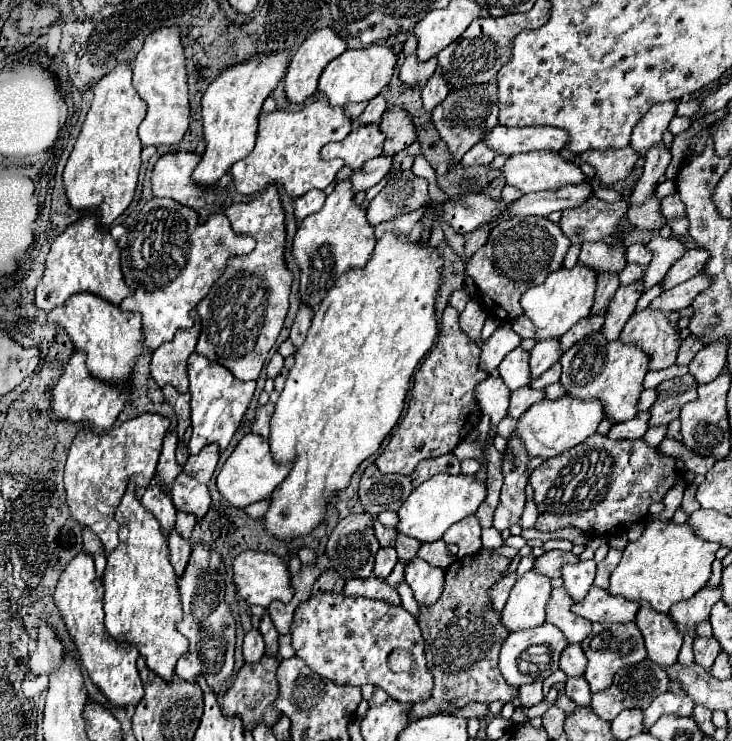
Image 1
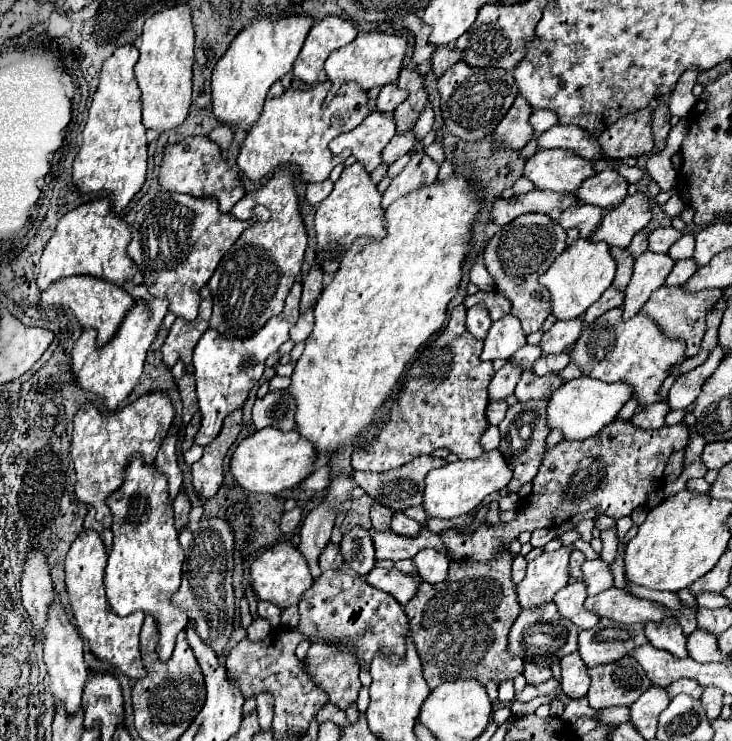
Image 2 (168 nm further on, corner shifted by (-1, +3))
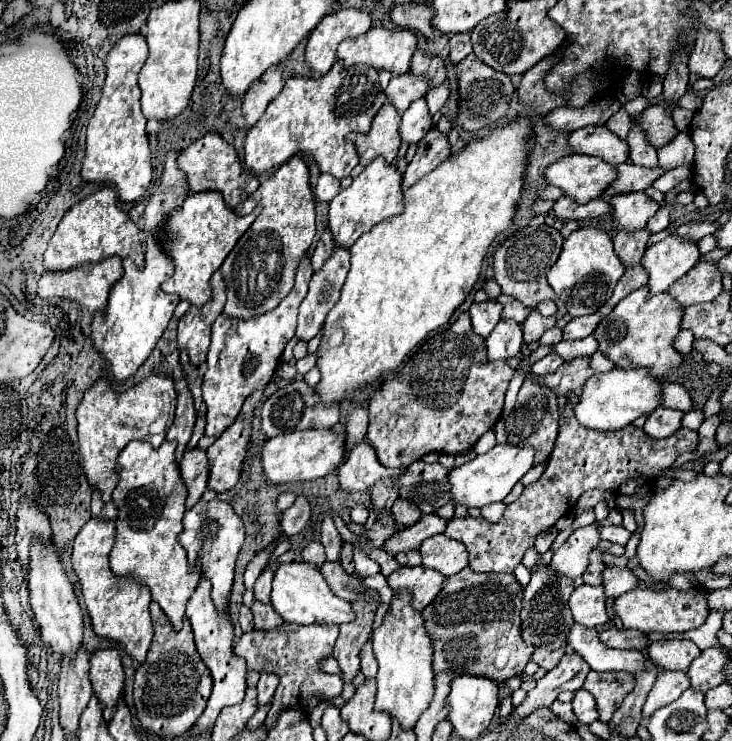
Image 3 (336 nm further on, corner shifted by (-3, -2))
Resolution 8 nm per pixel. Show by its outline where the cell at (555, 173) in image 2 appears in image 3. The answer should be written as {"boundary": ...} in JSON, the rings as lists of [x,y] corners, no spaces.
{"boundary":[[[569,154],[547,166],[543,176],[549,184],[563,190],[565,196],[587,204],[589,200],[599,198],[615,180],[615,168],[597,156]]]}

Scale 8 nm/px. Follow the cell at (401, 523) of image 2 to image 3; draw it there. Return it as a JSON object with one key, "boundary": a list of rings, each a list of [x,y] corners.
{"boundary":[[[399,498],[391,508],[391,516],[395,520],[395,526],[409,528],[421,518],[421,512],[419,512],[419,508],[413,506],[413,502],[407,502],[407,500]]]}

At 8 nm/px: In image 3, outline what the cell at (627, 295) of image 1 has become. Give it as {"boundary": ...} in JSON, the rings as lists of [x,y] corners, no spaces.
{"boundary":[[[675,234],[647,246],[641,264],[649,274],[649,296],[665,292],[675,280],[679,280],[697,264],[699,256],[701,254],[695,242],[677,238]]]}

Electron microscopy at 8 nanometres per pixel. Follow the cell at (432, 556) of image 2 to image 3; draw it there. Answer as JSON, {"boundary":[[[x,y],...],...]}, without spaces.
{"boundary":[[[437,534],[425,540],[419,548],[425,568],[433,568],[443,576],[453,576],[467,566],[465,546],[457,540],[449,540],[443,534]]]}

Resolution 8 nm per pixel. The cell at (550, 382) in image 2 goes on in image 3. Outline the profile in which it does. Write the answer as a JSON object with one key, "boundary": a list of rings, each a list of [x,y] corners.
{"boundary":[[[577,358],[573,362],[565,362],[553,374],[545,374],[545,376],[527,374],[527,380],[537,378],[537,382],[541,386],[547,386],[551,392],[555,392],[555,396],[561,396],[561,394],[567,396],[567,392],[577,394],[589,376],[593,376],[593,370],[589,368],[589,358]]]}

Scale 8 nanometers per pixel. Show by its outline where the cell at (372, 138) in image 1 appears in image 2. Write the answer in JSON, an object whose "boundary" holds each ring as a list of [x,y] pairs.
{"boundary":[[[373,111],[369,117],[363,119],[361,125],[351,129],[349,133],[343,133],[335,137],[329,143],[329,149],[333,153],[341,153],[343,149],[351,149],[353,157],[361,163],[365,163],[367,171],[373,171],[383,163],[381,151],[395,135],[395,119],[389,113]]]}

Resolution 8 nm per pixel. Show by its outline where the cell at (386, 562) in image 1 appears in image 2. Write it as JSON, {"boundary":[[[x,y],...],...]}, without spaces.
{"boundary":[[[421,527],[421,533],[417,537],[403,537],[393,531],[375,531],[373,533],[373,547],[375,547],[377,559],[389,559],[389,561],[413,559],[413,555],[417,555],[417,551],[421,551],[425,547],[439,549],[447,555],[439,535],[429,531],[427,527]]]}

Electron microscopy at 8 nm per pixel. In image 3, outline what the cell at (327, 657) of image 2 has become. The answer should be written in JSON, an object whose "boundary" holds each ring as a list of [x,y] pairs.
{"boundary":[[[365,598],[353,602],[355,620],[339,626],[337,644],[333,646],[333,658],[339,662],[343,684],[353,682],[353,678],[361,672],[359,668],[359,650],[367,642],[371,634],[371,624],[375,616],[375,606]]]}

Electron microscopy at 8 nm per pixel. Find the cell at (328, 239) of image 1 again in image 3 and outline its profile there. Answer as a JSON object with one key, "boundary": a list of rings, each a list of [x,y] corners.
{"boundary":[[[375,158],[345,190],[341,190],[329,204],[329,230],[337,248],[351,248],[351,244],[375,224],[397,216],[401,212],[401,172],[385,160]]]}

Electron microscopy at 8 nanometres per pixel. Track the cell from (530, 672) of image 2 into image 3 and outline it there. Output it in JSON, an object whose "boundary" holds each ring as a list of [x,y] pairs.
{"boundary":[[[541,646],[541,648],[537,648],[535,652],[533,652],[533,656],[531,656],[531,660],[533,662],[537,662],[539,664],[539,668],[543,668],[543,670],[553,670],[553,666],[557,666],[559,664],[559,660],[561,660],[561,656],[565,654],[565,650],[561,648],[561,650],[555,650],[555,652],[551,652],[551,650],[547,650],[545,646]]]}

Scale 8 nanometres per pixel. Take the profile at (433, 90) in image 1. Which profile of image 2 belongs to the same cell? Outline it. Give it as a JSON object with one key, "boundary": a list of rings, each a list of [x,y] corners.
{"boundary":[[[443,45],[437,47],[433,53],[433,71],[437,77],[441,77],[453,63],[457,63],[461,59],[461,53],[457,49],[453,49],[455,45]]]}

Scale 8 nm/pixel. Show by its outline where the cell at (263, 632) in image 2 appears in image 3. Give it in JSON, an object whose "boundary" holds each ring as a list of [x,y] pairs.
{"boundary":[[[257,600],[251,606],[251,612],[255,616],[255,630],[273,630],[273,628],[279,628],[283,624],[281,616],[271,606],[261,604]]]}

